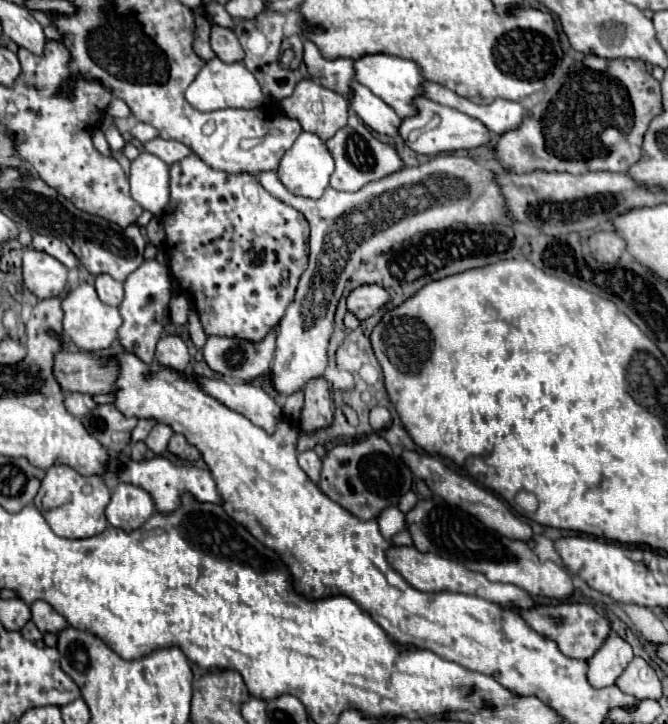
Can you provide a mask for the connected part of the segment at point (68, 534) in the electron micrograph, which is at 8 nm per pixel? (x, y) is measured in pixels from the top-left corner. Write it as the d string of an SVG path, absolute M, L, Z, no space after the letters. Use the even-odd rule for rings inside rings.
M54 464L46 470L42 486L34 498L34 506L44 514L52 530L62 538L88 538L100 534L108 526L104 508L110 502L110 490L106 482L98 476L80 476L74 468L64 464Z

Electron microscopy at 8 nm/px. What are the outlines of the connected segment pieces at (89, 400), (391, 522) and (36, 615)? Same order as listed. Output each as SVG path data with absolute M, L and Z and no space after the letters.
M74 392L74 394L68 394L68 396L66 396L66 406L68 406L68 412L70 412L70 414L76 414L76 418L82 418L82 416L86 416L90 410L94 410L98 404L94 402L94 398L92 398L90 394Z
M398 508L384 510L384 514L380 514L380 518L376 518L376 520L378 520L380 532L384 534L384 538L392 538L394 534L398 534L400 530L406 528L406 516Z
M36 600L32 606L32 622L38 626L40 632L54 632L58 634L62 628L66 628L66 620L44 600Z

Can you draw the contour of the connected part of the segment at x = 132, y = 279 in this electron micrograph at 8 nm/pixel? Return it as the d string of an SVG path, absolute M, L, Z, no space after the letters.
M158 260L144 262L134 274L128 276L128 280L124 282L124 290L126 290L126 296L120 304L120 314L122 314L124 322L118 330L120 332L118 340L126 352L136 354L142 362L150 364L150 362L154 362L154 350L156 350L156 344L164 332L168 302L172 298L172 284L170 284L170 276L168 276L168 266L160 264Z

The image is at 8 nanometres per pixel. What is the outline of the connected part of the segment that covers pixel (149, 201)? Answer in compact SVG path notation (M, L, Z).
M140 152L140 156L136 160L132 160L132 190L130 196L148 212L152 212L154 216L160 216L168 204L168 164L162 162L158 156L148 154L148 152Z

